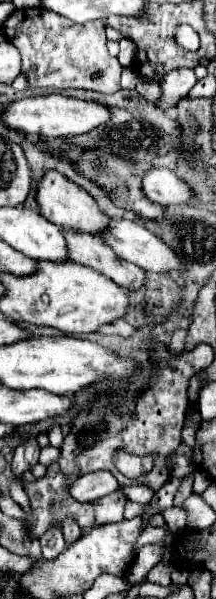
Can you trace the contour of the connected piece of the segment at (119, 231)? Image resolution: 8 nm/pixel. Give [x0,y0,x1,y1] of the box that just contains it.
[99,219,183,273]

